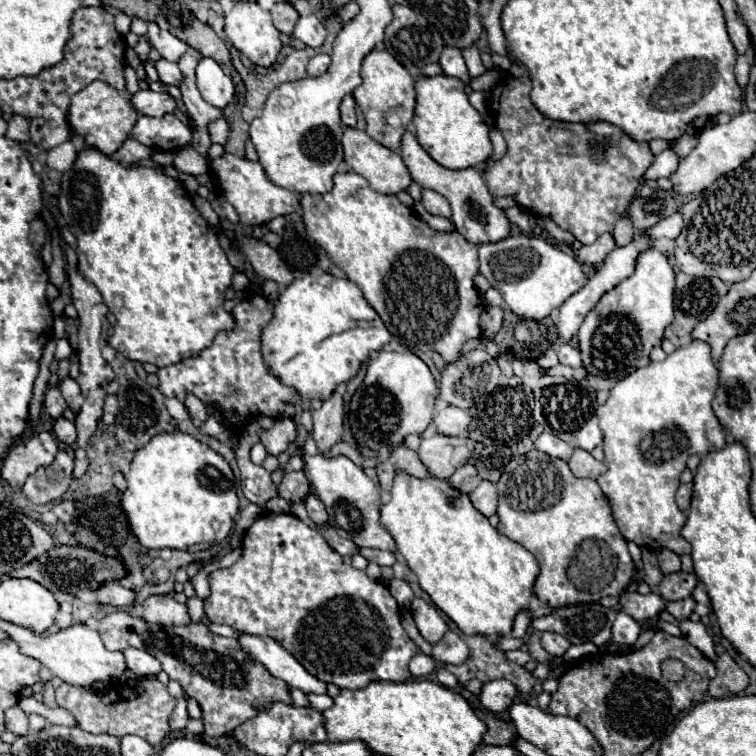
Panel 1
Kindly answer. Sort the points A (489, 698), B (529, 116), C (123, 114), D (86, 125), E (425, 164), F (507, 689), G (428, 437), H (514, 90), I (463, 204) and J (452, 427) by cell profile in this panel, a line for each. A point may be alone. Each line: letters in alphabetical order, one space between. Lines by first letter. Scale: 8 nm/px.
A F
B H
C D
E I
G
J

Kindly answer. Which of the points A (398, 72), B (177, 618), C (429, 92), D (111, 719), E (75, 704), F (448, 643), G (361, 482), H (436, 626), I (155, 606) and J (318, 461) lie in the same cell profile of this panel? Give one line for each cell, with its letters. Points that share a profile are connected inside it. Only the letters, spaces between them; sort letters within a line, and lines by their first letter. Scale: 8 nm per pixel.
A
B I
C
D E
F
G J
H

